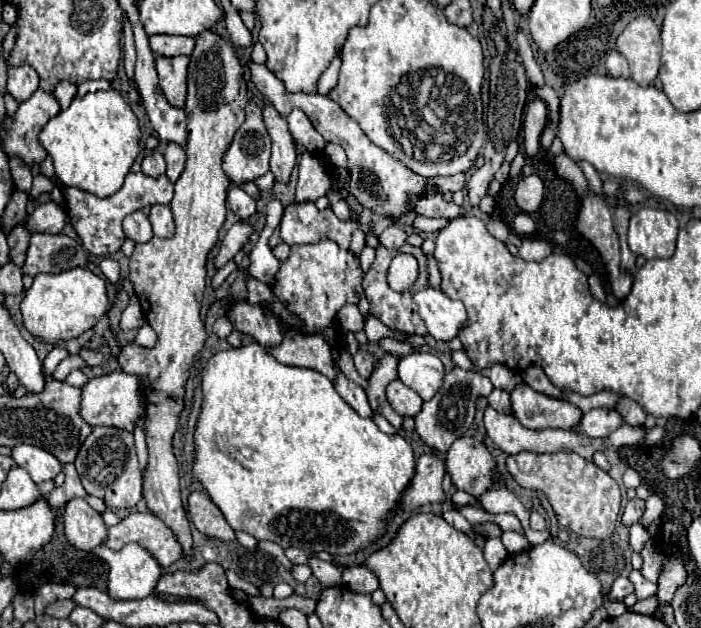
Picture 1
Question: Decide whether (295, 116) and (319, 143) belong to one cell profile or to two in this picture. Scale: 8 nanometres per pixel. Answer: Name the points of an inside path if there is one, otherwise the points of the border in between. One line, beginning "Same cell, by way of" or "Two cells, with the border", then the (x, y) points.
Same cell, by way of (295, 126)

